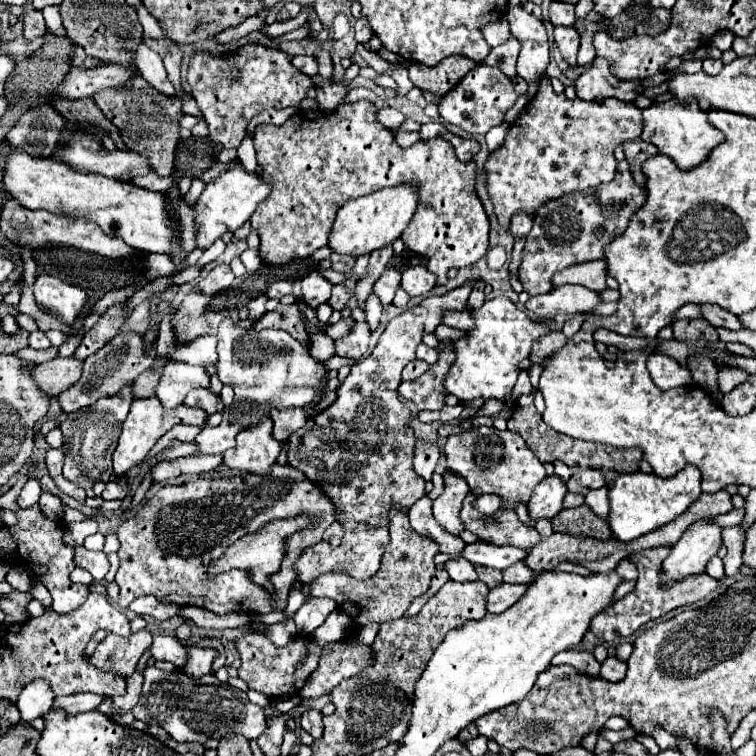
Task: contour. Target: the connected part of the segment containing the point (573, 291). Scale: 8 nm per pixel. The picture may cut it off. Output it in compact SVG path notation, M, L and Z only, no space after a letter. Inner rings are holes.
M564 284L552 288L542 296L534 296L526 302L526 308L538 314L540 318L554 318L556 314L590 314L602 304L598 292L588 290L586 286Z

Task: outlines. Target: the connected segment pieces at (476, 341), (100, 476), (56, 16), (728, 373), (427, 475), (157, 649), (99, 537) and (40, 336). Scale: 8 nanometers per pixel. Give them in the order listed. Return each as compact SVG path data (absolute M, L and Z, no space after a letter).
M506 296L486 300L482 308L472 308L470 314L476 326L468 330L464 338L452 342L456 360L444 378L444 388L462 402L474 398L504 398L512 392L522 372L520 362L530 356L532 344L556 328L548 320L528 318L528 314Z
M126 386L116 396L102 398L90 408L68 414L68 418L60 424L60 430L64 434L62 450L64 450L64 478L66 480L88 490L100 480L110 482L118 478L112 470L112 452L116 448L116 442L122 430L122 420L126 418L132 400L134 396L130 396L130 386Z
M46 6L46 8L42 10L42 14L44 14L44 20L46 20L48 32L66 36L66 28L62 26L62 18L60 18L60 8L58 8L58 6Z
M724 366L722 370L718 370L718 386L720 386L720 392L722 394L728 394L732 388L736 388L736 386L740 386L742 382L746 382L748 380L748 372L744 372L744 370L740 370L740 368L728 368L728 366Z
M416 440L416 450L414 450L414 470L424 478L430 480L432 472L436 468L436 462L440 458L440 450L436 442L426 442L426 440Z
M168 634L156 636L150 646L150 652L152 652L152 658L172 662L176 668L184 668L188 662L186 648L182 644L178 644L178 640L174 636L168 636Z
M92 534L84 540L84 548L86 550L94 550L94 552L102 552L104 550L104 534Z
M30 332L30 336L28 336L28 346L30 348L34 348L34 350L44 350L44 348L50 348L52 344L50 344L50 340L46 338L46 334L44 332Z

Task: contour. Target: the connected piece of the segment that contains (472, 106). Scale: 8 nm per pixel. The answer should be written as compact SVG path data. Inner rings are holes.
M478 64L450 92L446 92L440 98L438 110L442 120L454 126L460 126L466 132L486 134L492 126L498 126L504 122L506 112L514 106L516 100L518 100L518 94L514 92L512 80L500 68Z

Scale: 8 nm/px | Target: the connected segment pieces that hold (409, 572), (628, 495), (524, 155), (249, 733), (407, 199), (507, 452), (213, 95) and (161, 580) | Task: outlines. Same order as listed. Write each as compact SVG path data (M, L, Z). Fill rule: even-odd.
M396 506L390 508L388 520L390 520L390 544L382 556L380 570L370 580L356 581L342 574L324 574L310 584L312 596L326 596L336 600L338 608L352 618L354 628L360 628L368 622L382 624L402 618L410 602L430 588L430 580L436 572L434 556L438 554L438 546L434 544L434 540L414 532L408 520L408 512L402 508Z
M686 466L678 474L670 478L662 478L658 474L646 474L646 472L620 472L614 474L608 488L608 500L610 500L610 514L608 524L616 538L628 542L642 534L648 534L674 518L678 518L700 494L700 470L696 466Z
M544 76L540 80L538 94L524 106L520 116L508 130L504 146L496 148L488 162L488 194L494 202L496 216L500 224L510 226L510 218L516 210L526 210L530 214L536 212L538 204L544 204L550 198L558 198L566 192L592 188L602 182L610 182L616 172L616 156L614 148L626 140L638 138L642 132L642 110L632 102L624 102L618 98L600 98L600 100L568 100L564 94L554 94L550 78Z
M154 666L144 670L144 686L138 704L132 708L136 720L162 726L176 742L200 742L222 738L230 732L242 734L248 740L258 738L266 730L266 714L258 704L252 704L246 692L222 684L214 674L190 678L182 670L164 672Z
M398 184L394 188L382 188L358 200L350 200L338 210L334 228L330 232L330 248L334 252L350 254L356 258L364 252L372 252L374 248L392 244L412 220L414 210L418 208L418 200L420 196L416 184Z
M480 426L462 434L448 436L444 452L450 470L466 478L472 496L496 494L502 498L498 512L516 510L520 504L528 506L534 486L546 476L542 462L534 456L518 432L498 430L494 426Z
M248 42L236 52L212 56L206 50L196 50L188 66L188 84L196 98L208 128L210 138L224 148L238 148L246 134L250 120L268 108L298 106L310 88L314 88L312 76L292 66L292 56L258 42Z
M276 464L270 474L258 476L258 474L242 474L242 476L232 476L232 478L220 478L220 480L194 480L186 482L180 486L162 486L150 500L142 502L138 512L124 520L116 532L120 540L120 568L116 572L116 584L120 586L120 598L118 606L128 608L138 596L154 594L160 596L160 600L166 602L176 602L182 606L200 606L206 608L214 614L228 614L228 612L284 612L284 592L290 590L292 582L296 580L296 570L294 570L294 560L300 556L300 552L306 546L316 544L316 534L324 534L328 524L334 522L334 506L302 472L296 472L294 468L280 466ZM296 516L308 516L312 518L312 526L294 532L292 536L286 538L286 554L282 560L282 566L276 574L270 576L270 584L274 586L272 596L266 592L264 586L258 588L258 584L250 578L250 572L246 570L228 570L218 576L210 576L208 568L214 560L224 556L226 548L234 544L238 538L242 538L248 532L258 532L272 520L292 520Z

